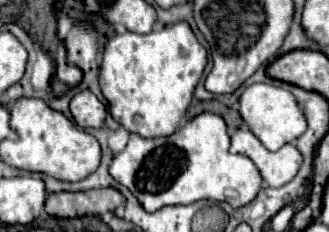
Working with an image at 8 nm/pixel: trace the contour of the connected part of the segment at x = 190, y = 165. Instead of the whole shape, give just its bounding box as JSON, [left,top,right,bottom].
[109,114,263,212]

